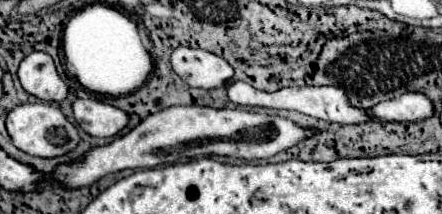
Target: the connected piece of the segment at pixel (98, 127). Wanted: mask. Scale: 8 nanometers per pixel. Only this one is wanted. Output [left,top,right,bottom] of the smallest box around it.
[72,97,130,137]

